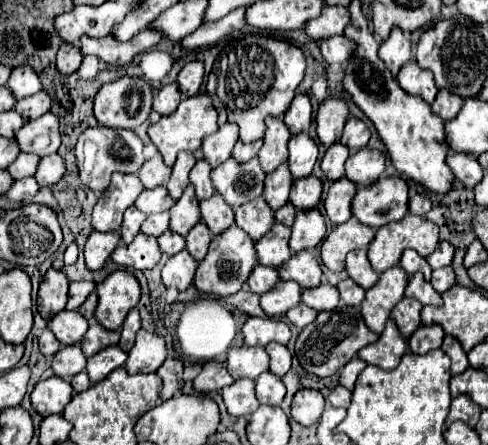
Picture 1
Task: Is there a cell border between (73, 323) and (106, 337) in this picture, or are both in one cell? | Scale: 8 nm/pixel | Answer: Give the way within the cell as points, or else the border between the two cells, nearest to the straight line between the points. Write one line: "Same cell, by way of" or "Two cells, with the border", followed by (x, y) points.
Two cells, with the border (79, 344), (81, 343), (84, 334), (88, 331), (89, 321)

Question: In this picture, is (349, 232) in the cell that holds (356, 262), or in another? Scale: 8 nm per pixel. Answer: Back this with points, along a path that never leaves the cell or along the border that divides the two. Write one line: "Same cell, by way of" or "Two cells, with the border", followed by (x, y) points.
Two cells, with the border (345, 270), (345, 259), (351, 251), (367, 249)

